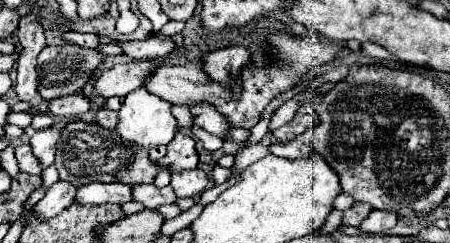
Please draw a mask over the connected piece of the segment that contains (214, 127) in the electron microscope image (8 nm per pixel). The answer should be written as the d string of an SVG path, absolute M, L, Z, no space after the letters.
M192 106L190 112L192 112L196 124L214 136L222 138L222 134L226 134L226 128L230 128L230 126L226 126L226 118L222 118L222 114L218 114L218 110L214 110L214 106Z

